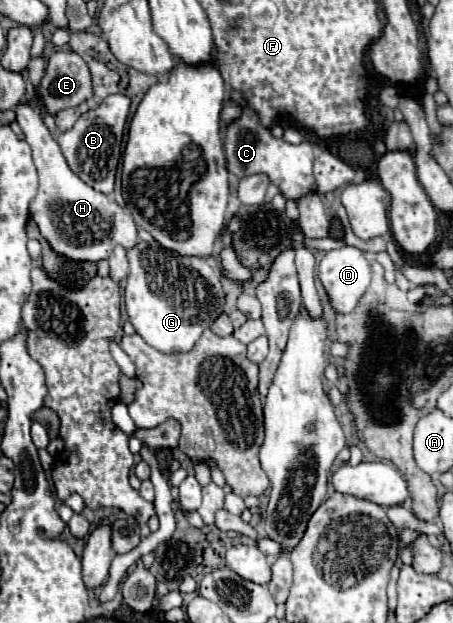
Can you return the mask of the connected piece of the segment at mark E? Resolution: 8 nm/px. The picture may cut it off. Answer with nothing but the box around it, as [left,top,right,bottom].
[36,52,92,114]

